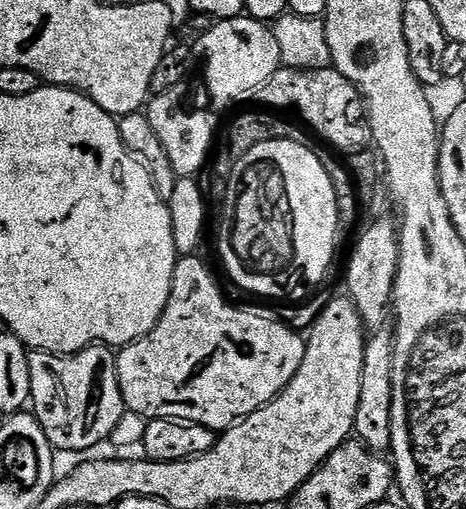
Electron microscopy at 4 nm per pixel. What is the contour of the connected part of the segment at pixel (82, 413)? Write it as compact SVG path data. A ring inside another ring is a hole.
M90 344L72 356L36 351L28 355L31 379L29 404L52 448L60 453L87 452L102 440L103 443L110 441L113 426L121 422L121 414L125 411L119 375L115 369L116 359L116 353L105 344Z

